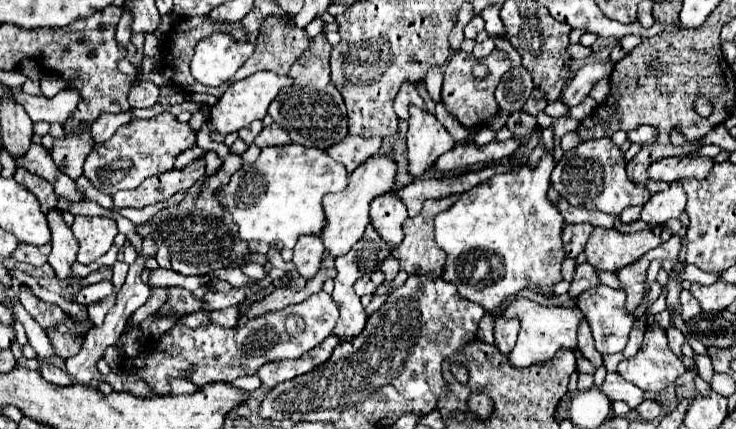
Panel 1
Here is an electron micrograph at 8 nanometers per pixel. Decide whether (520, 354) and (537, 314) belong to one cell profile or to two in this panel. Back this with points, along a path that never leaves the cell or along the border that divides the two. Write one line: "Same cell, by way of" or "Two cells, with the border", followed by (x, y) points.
Same cell, by way of (521, 353)

